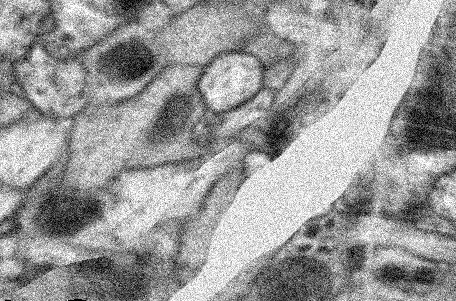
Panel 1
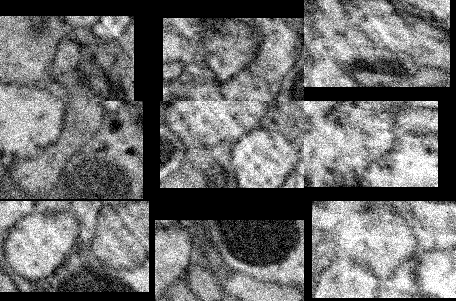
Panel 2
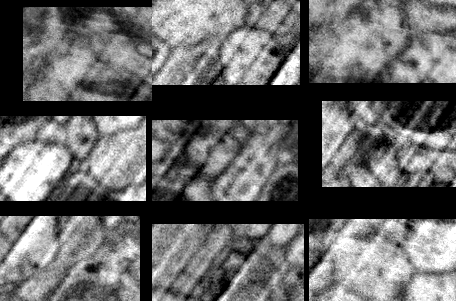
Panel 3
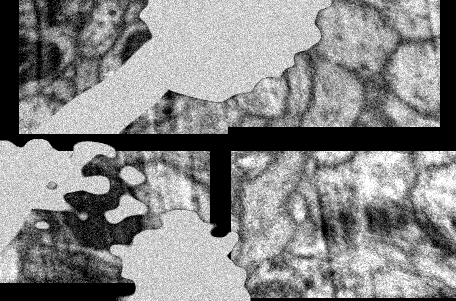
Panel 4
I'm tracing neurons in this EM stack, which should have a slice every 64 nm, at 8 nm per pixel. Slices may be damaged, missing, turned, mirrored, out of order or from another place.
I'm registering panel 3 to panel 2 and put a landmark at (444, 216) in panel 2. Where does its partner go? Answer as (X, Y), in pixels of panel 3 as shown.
(441, 237)

